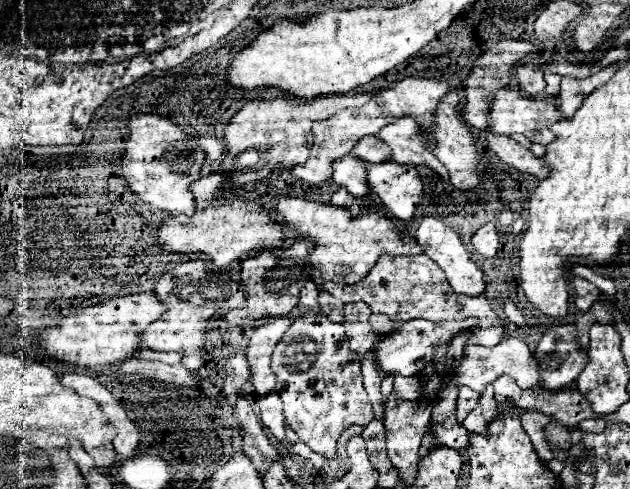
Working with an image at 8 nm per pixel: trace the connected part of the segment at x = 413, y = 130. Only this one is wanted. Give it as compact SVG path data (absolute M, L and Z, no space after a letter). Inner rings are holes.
M410 117L396 119L396 123L386 125L384 131L380 131L376 137L382 139L392 149L396 163L408 163L414 167L426 165L434 173L438 173L444 181L450 181L446 167L436 159L436 155L432 155L430 147L426 145L432 143L432 139L420 133L420 127L414 119Z

